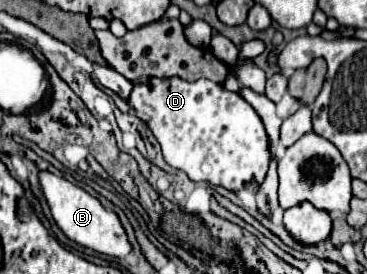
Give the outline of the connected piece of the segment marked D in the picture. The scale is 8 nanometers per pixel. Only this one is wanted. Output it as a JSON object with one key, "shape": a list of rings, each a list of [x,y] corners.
{"shape":[[[150,77],[146,83],[134,83],[128,103],[138,115],[148,117],[146,125],[160,143],[166,163],[184,171],[192,181],[206,181],[214,187],[224,187],[234,193],[250,183],[256,183],[258,187],[264,183],[272,159],[270,139],[260,115],[238,93],[228,91],[224,85],[210,79],[184,81],[182,77]]]}

